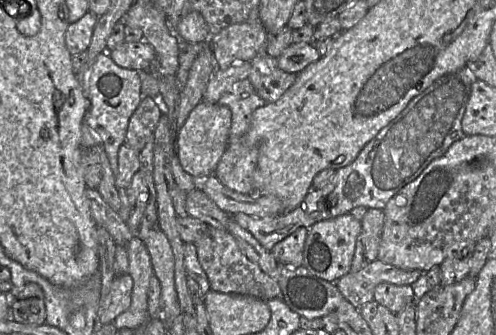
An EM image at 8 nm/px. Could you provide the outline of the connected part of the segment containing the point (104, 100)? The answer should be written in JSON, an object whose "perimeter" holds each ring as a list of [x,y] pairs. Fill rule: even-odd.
{"perimeter":[[[106,52],[97,56],[90,73],[87,91],[89,109],[85,122],[91,133],[98,138],[108,156],[114,175],[118,172],[119,148],[125,144],[126,133],[131,116],[141,100],[141,73],[120,67]]]}

